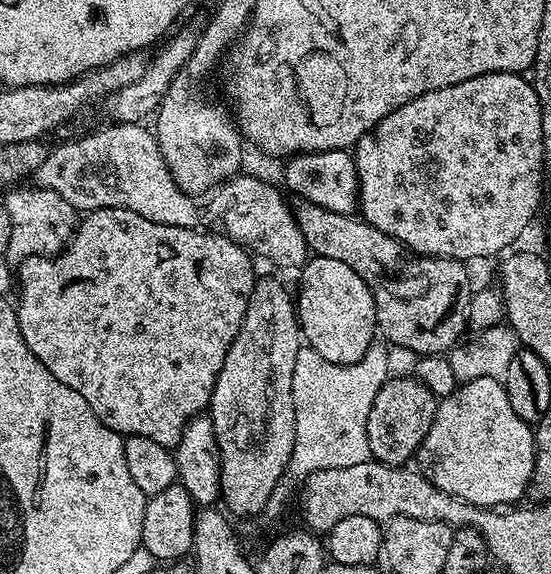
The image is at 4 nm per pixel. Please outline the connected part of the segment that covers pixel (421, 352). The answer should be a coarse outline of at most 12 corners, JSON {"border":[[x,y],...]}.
{"border":[[300,200],[312,256],[346,262],[389,345],[444,354],[469,327],[461,261],[406,254]]}

